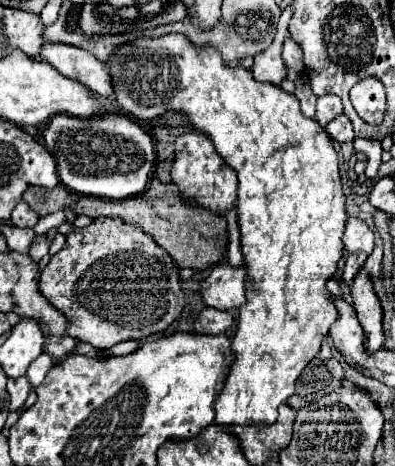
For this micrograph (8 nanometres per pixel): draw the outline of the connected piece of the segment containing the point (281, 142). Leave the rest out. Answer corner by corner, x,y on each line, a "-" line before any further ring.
170,33
164,35
160,39
138,39
134,43
128,43
124,47
118,49
118,53
106,63
106,67
110,69
110,75
114,79
114,93
116,93
116,101
122,109
126,109
130,115
134,115
136,119
154,119
158,115
164,115
166,111
182,111
184,115
188,115
190,123
200,129
202,133
206,133
208,137
212,137
216,151
222,155
224,163
236,171
238,177
238,201
236,201
236,211
238,211
238,225
240,225
240,249
244,255
244,267
246,267
246,281
250,281
246,285
246,303
240,307
240,319
238,319
238,329
236,335
232,339
232,365
230,365
230,373
226,377
224,389
218,395
218,401
215,402
215,419
214,422
218,425
256,425
256,427
266,427
272,425
278,417
278,405
286,403
286,399
294,393
294,385
296,379
300,377
302,369
318,355
320,345
324,341
324,337
328,335
332,323
338,319
338,309
332,301
330,291
326,289
326,283
336,275
338,271
338,261
344,255
344,243
342,243
342,233
344,233
344,225
348,219
346,213
346,195
342,191
342,181
340,181
340,165
338,165
338,153
332,147
330,137
326,137
324,127
318,125
316,119
308,119
302,115
300,111
300,103
294,95
282,91
276,85
270,83
260,83
254,81
250,77
248,69
234,69
228,67
220,53
212,47
208,49
198,49
194,47
188,39
184,39
184,35
178,33

